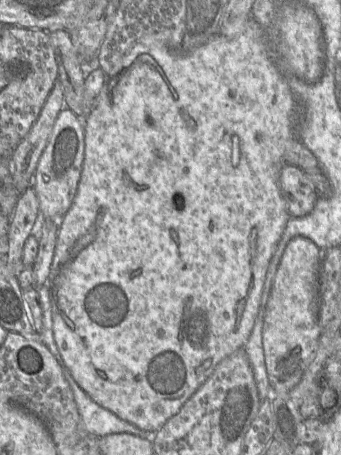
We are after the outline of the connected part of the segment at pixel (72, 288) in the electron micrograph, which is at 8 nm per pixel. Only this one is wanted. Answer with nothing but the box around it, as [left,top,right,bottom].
[47,17,297,433]

